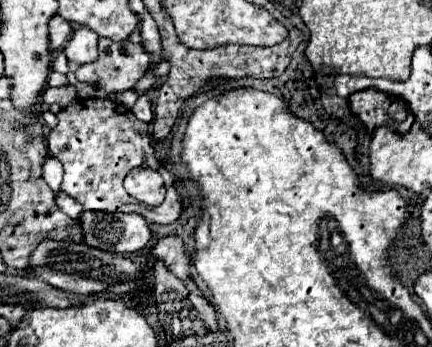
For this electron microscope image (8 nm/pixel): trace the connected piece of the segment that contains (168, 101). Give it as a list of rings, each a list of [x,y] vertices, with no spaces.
[[[288,20],[284,24],[288,26],[290,34],[288,34],[288,38],[282,44],[276,44],[272,48],[228,44],[211,50],[196,50],[186,48],[180,42],[164,44],[164,56],[170,62],[170,72],[168,72],[164,84],[160,86],[160,96],[158,96],[158,102],[156,102],[152,134],[158,140],[166,138],[166,134],[172,130],[172,126],[176,122],[176,116],[178,116],[178,110],[180,110],[182,102],[188,96],[196,94],[208,82],[208,78],[240,78],[240,76],[274,78],[274,76],[280,76],[288,68],[296,46],[302,42],[300,30],[296,30]]]

